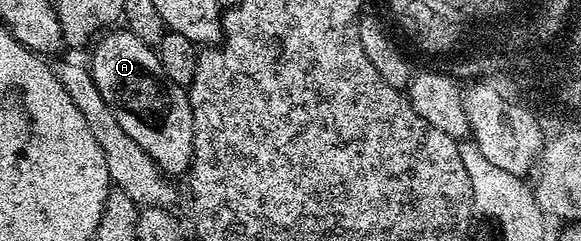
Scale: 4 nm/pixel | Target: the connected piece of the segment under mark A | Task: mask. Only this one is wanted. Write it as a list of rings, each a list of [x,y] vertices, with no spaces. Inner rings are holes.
[[[108,30],[95,41],[90,71],[98,86],[98,94],[106,98],[118,126],[150,154],[161,172],[177,178],[189,171],[194,150],[194,118],[188,93],[162,71],[162,62],[153,45],[142,42],[133,32]],[[96,48],[96,49],[95,49]]]

